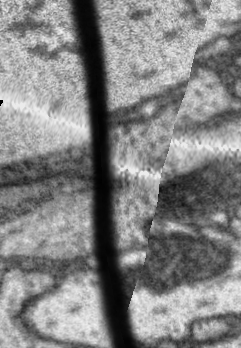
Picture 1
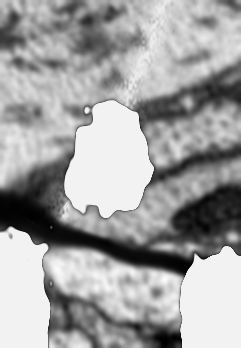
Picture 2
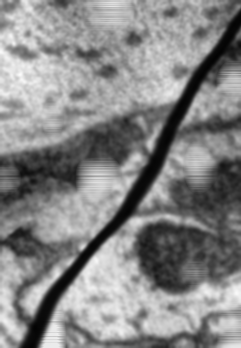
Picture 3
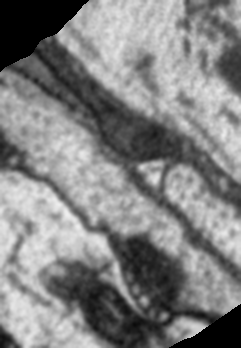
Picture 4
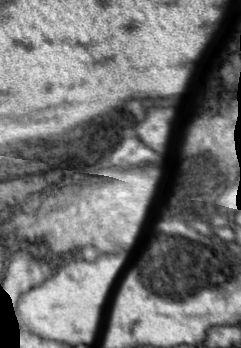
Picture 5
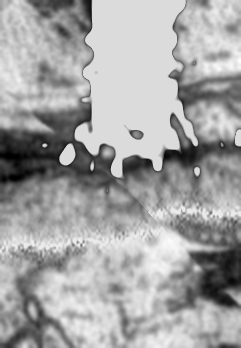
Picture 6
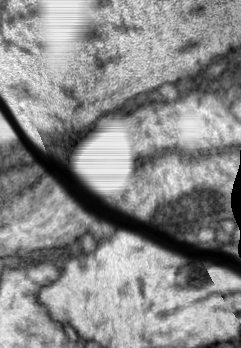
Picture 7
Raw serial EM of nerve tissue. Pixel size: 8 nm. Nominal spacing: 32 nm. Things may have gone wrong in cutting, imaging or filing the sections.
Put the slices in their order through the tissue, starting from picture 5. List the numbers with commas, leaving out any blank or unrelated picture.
5, 3, 1, 2, 7, 4, 6

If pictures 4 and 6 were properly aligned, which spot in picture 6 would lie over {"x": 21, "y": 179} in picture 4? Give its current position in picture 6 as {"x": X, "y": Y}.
{"x": 79, "y": 260}

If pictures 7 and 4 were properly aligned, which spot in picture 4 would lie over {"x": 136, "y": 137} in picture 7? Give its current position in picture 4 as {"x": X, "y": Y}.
{"x": 177, "y": 184}

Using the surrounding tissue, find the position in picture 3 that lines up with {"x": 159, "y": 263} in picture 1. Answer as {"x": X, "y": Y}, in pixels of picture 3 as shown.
{"x": 177, "y": 259}

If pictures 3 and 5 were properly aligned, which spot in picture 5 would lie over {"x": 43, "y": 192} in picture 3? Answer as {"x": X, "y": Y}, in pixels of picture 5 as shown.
{"x": 71, "y": 188}

